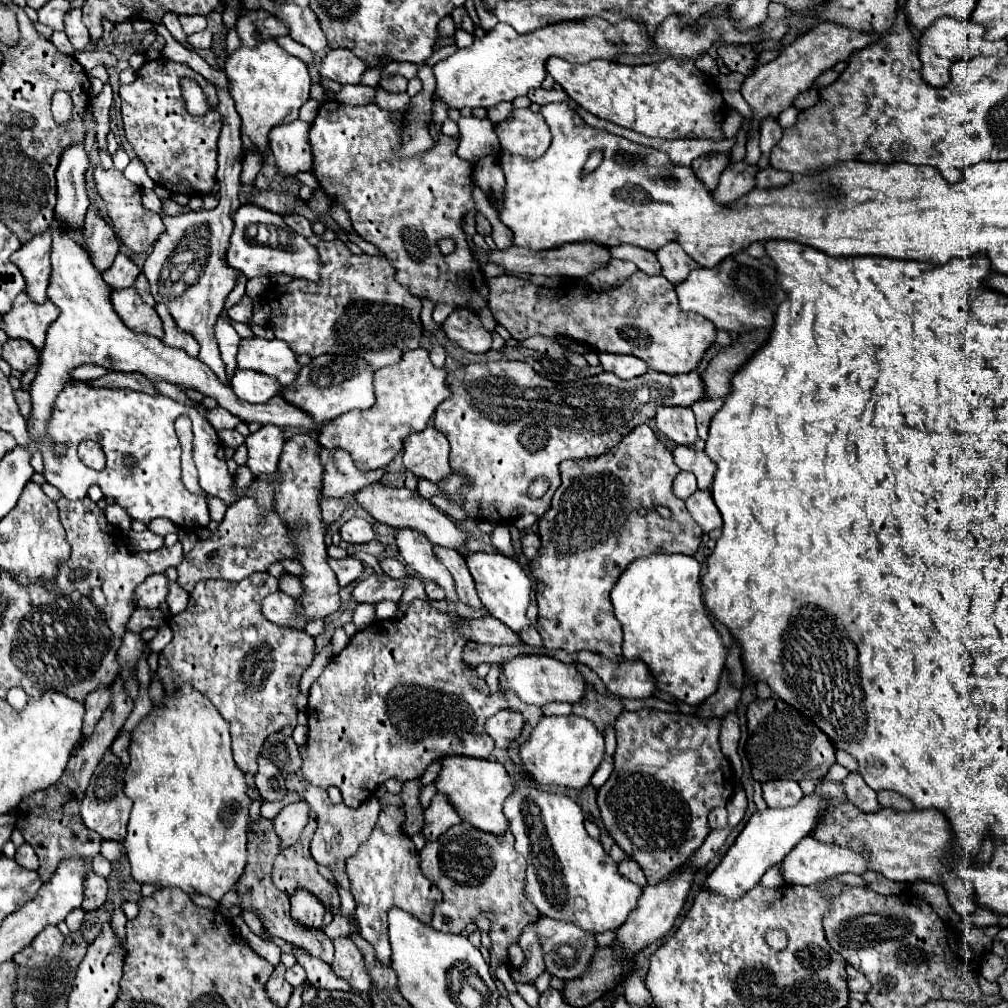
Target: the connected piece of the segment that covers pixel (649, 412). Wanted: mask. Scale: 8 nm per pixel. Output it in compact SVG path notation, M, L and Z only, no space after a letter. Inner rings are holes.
M495 361L495 363L469 363L469 365L463 365L455 371L451 371L447 375L447 387L451 387L451 397L445 399L437 409L435 409L435 427L447 437L449 445L451 445L451 455L449 455L449 465L453 469L453 473L449 475L447 483L439 483L441 489L445 489L447 493L461 493L465 497L465 503L461 503L461 507L469 513L469 519L485 519L485 521L493 521L493 523L511 523L515 521L517 517L525 515L525 513L533 513L537 517L541 517L549 507L551 507L551 497L555 493L555 489L561 485L561 477L559 477L559 463L563 459L589 459L589 457L599 457L607 451L611 451L615 445L621 443L621 439L633 431L637 425L653 419L657 407L661 405L683 405L683 407L691 407L695 401L703 399L705 397L705 387L703 387L703 381L701 381L701 375L697 371L691 371L691 373L685 373L685 375L665 375L665 373L655 373L655 371L649 371L647 375L639 375L635 379L619 379L617 375L611 375L611 373L599 373L599 375L593 375L593 377L587 377L587 379L579 379L579 381L573 381L573 383L555 383L555 381L549 381L549 379L543 379L541 375L537 375L531 365L523 363L523 361ZM537 477L547 477L549 479L549 491L541 497L541 499L529 499L527 497L527 487L537 479Z

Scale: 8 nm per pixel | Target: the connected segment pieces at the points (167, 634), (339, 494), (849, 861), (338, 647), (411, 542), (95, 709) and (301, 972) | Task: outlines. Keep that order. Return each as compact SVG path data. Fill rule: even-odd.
M165 623L165 625L161 625L159 629L157 629L157 635L155 635L155 639L149 643L151 645L151 651L155 651L155 653L161 653L163 651L163 647L171 641L171 637L173 637L173 633L171 633L171 627Z
M321 447L321 463L325 467L323 475L325 485L322 488L325 497L342 498L351 491L359 491L359 487L365 487L367 483L381 481L385 475L385 469L361 473L351 461L349 453L345 453L343 449L335 449L329 453L327 449Z
M807 837L807 839L801 839L799 845L795 849L791 849L791 853L787 853L787 859L783 859L783 863L779 865L779 871L781 871L781 877L785 881L785 885L803 885L803 887L809 887L809 885L815 885L819 881L825 881L829 877L835 877L839 873L863 873L867 871L867 855L861 855L861 853L855 853L847 847L839 847L839 845L829 845L829 843L821 843L813 837Z
M343 628L336 629L336 635L331 640L331 645L334 648L333 654L339 654L349 643L350 638L346 635Z
M401 527L401 529L395 529L395 543L397 543L397 549L399 549L403 561L413 571L417 571L421 577L441 585L447 591L449 603L457 601L453 577L447 571L447 567L439 561L439 557L435 555L433 543L427 539L427 535L423 535L421 531L409 529L409 527Z
M111 687L107 689L97 689L91 695L87 695L85 699L85 717L83 717L83 739L89 739L91 733L95 731L97 721L101 719L103 711L107 709L107 705L111 703Z
M295 963L291 969L285 971L285 979L287 979L287 983L289 983L291 987L299 987L299 985L303 985L303 981L307 979L307 975L305 975L305 969Z

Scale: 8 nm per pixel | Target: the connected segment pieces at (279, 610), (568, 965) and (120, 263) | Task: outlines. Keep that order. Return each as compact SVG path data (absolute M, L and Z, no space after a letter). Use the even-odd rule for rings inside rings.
M283 591L267 595L261 603L261 611L269 621L273 621L277 625L295 627L295 629L305 627L305 621L295 615L295 599L285 595Z
M541 917L533 925L535 925L535 933L539 935L539 943L543 947L545 969L553 977L559 977L559 979L565 981L565 979L575 979L575 977L579 977L579 975L585 973L585 969L587 969L587 965L591 961L591 955L597 949L593 933L583 931L581 927L577 927L573 923L555 921L555 919L549 919L549 917ZM585 935L589 935L589 937L585 937Z
M117 253L113 265L103 271L103 281L107 285L111 285L113 289L121 289L121 287L131 287L137 279L137 275L141 273L141 269L123 253Z

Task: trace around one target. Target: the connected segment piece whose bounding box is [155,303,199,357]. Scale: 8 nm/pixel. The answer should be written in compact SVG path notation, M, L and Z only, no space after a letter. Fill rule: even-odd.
M159 303L159 305L155 307L155 311L157 311L157 315L159 315L161 321L163 321L163 329L165 329L163 343L169 345L169 347L183 349L183 351L187 351L191 357L197 357L197 353L199 353L199 343L197 343L191 335L187 335L185 331L179 331L179 327L175 327L175 321L173 321L173 317L169 315L167 307L163 307L163 305Z

